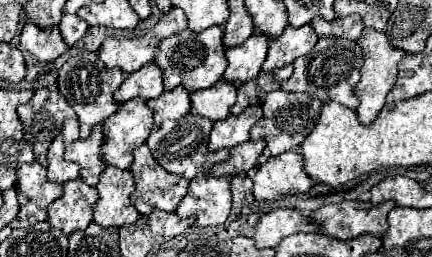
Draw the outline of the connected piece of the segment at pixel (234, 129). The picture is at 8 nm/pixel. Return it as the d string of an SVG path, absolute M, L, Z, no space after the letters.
M261 106L247 108L241 116L229 116L227 120L215 122L211 136L209 136L209 150L221 150L221 148L233 148L237 144L243 144L249 140L249 130L261 120L263 112Z

